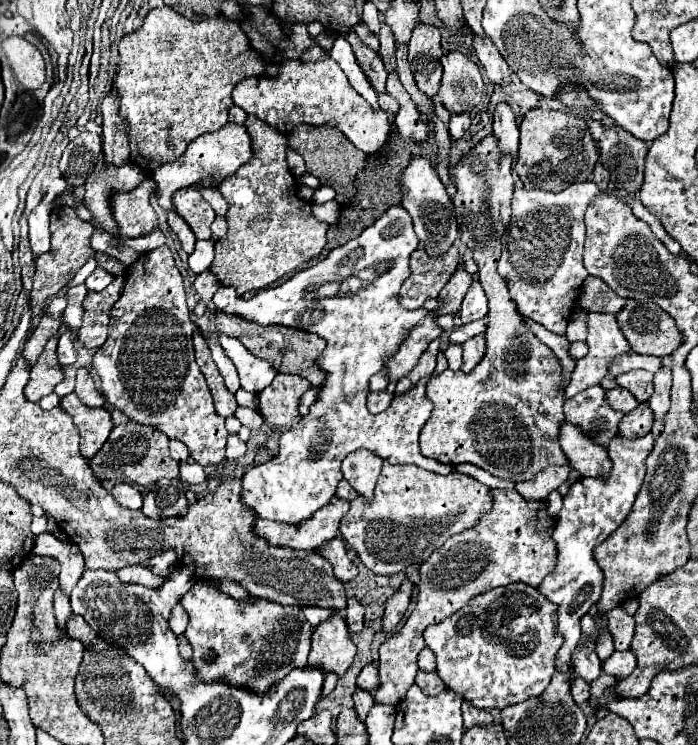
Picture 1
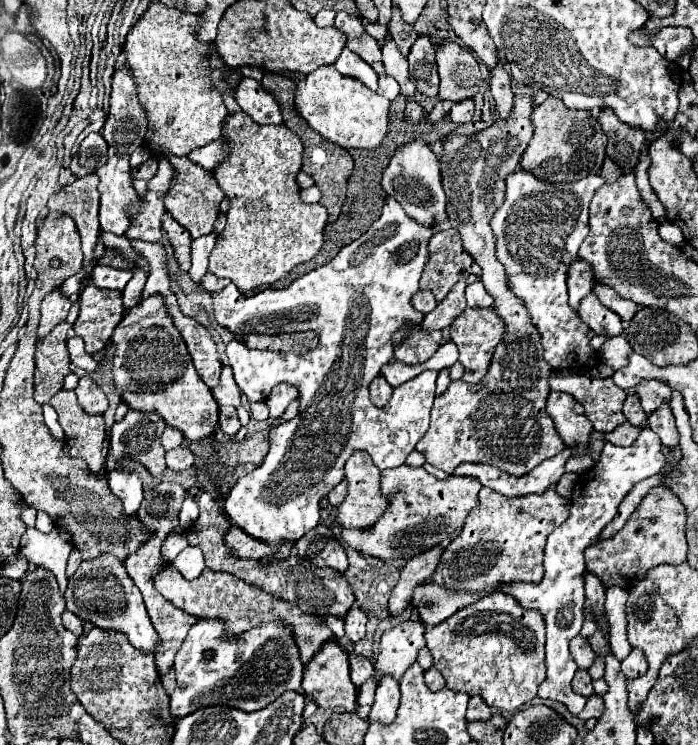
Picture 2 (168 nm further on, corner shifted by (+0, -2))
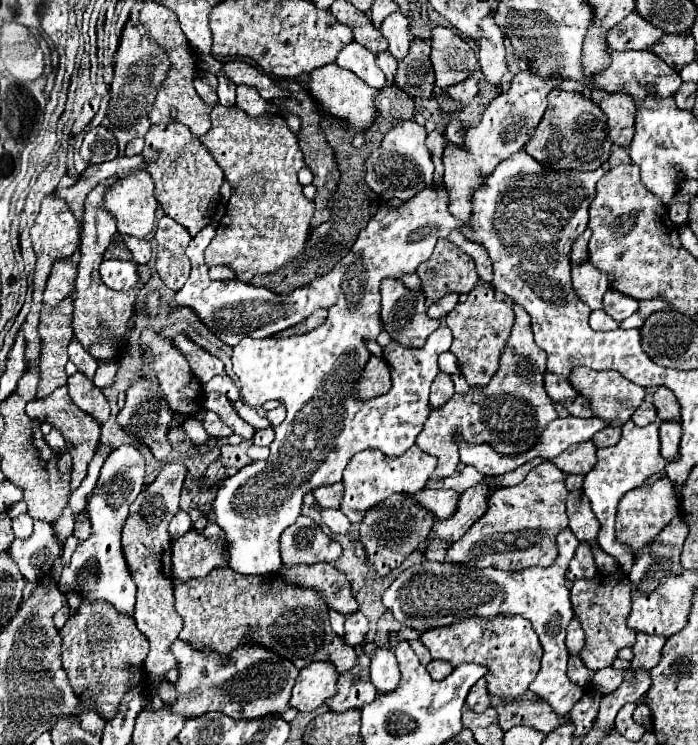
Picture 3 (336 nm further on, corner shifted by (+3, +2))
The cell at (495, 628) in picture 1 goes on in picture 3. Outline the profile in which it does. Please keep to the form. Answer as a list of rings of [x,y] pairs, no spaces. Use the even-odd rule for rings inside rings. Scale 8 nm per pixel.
[[[467,617],[459,623],[425,631],[421,635],[421,641],[431,651],[433,659],[447,661],[453,667],[469,661],[485,665],[485,681],[489,695],[495,695],[505,701],[515,701],[525,695],[531,681],[539,673],[543,655],[537,633],[523,617],[493,617],[493,621],[485,621],[483,617]]]

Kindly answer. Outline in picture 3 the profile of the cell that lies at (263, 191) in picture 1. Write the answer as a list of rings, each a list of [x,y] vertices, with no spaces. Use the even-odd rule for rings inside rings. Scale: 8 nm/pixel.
[[[215,105],[211,111],[211,131],[201,137],[201,143],[209,147],[209,153],[225,173],[225,181],[229,181],[231,185],[231,199],[227,201],[227,211],[219,221],[213,241],[205,249],[207,267],[225,265],[233,269],[235,279],[243,283],[249,283],[259,273],[275,273],[281,265],[289,263],[293,257],[297,257],[297,253],[301,253],[311,231],[309,223],[315,213],[315,205],[303,195],[303,187],[297,181],[297,171],[305,167],[297,137],[281,115],[249,117],[237,105]]]

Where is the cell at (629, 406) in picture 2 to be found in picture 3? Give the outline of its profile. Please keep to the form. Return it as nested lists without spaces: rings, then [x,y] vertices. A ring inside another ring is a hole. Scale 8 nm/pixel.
[[[645,399],[645,401],[635,409],[635,413],[633,413],[633,417],[631,417],[631,421],[633,421],[635,425],[639,425],[639,427],[649,425],[649,423],[653,423],[655,419],[657,419],[657,411],[655,411],[655,407],[653,407],[653,403],[651,403],[649,399]]]

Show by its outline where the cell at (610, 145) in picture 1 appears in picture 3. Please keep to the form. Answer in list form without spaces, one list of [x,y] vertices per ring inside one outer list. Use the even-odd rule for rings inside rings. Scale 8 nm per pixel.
[[[601,89],[591,91],[591,101],[607,115],[607,127],[613,145],[629,147],[635,133],[635,101],[625,93],[607,93]]]

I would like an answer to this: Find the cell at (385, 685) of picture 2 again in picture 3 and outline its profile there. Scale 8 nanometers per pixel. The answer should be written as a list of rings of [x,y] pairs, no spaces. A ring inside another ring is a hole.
[[[377,649],[371,657],[371,683],[379,693],[391,693],[399,685],[399,667],[391,649]]]

